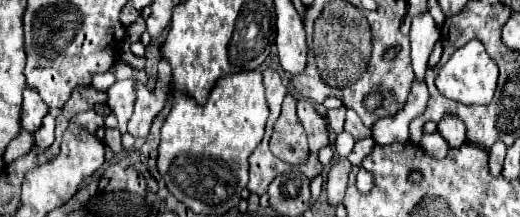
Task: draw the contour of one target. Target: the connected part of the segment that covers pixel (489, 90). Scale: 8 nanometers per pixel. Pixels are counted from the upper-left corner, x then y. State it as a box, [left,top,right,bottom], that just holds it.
[436,39,498,105]

